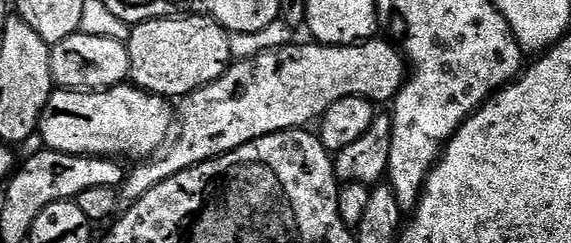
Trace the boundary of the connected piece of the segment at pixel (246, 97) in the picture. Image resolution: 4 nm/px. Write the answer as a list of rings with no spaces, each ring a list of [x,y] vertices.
[[[378,40],[360,41],[356,45],[286,45],[283,49],[270,49],[267,53],[258,53],[243,61],[235,60],[220,79],[181,98],[176,109],[176,136],[157,155],[145,158],[135,164],[138,166],[134,170],[131,168],[127,172],[120,186],[121,200],[126,203],[139,201],[148,195],[148,191],[152,191],[152,187],[164,183],[164,179],[172,179],[172,175],[180,175],[180,171],[212,157],[223,157],[225,153],[240,148],[252,139],[260,139],[285,129],[309,126],[309,121],[317,122],[326,114],[328,107],[332,107],[332,103],[345,97],[365,97],[371,103],[393,102],[406,82],[408,62],[399,50],[397,53],[388,42]]]

